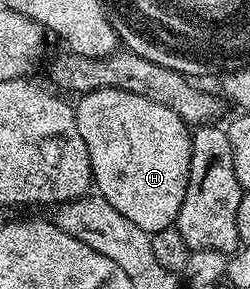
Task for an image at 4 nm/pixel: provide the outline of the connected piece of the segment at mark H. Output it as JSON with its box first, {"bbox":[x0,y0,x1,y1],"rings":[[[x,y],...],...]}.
{"bbox":[75,88,192,233],"rings":[[[103,88],[83,93],[75,101],[78,134],[86,142],[94,188],[130,218],[134,226],[154,233],[176,223],[190,174],[192,132],[174,110],[126,90]]]}

